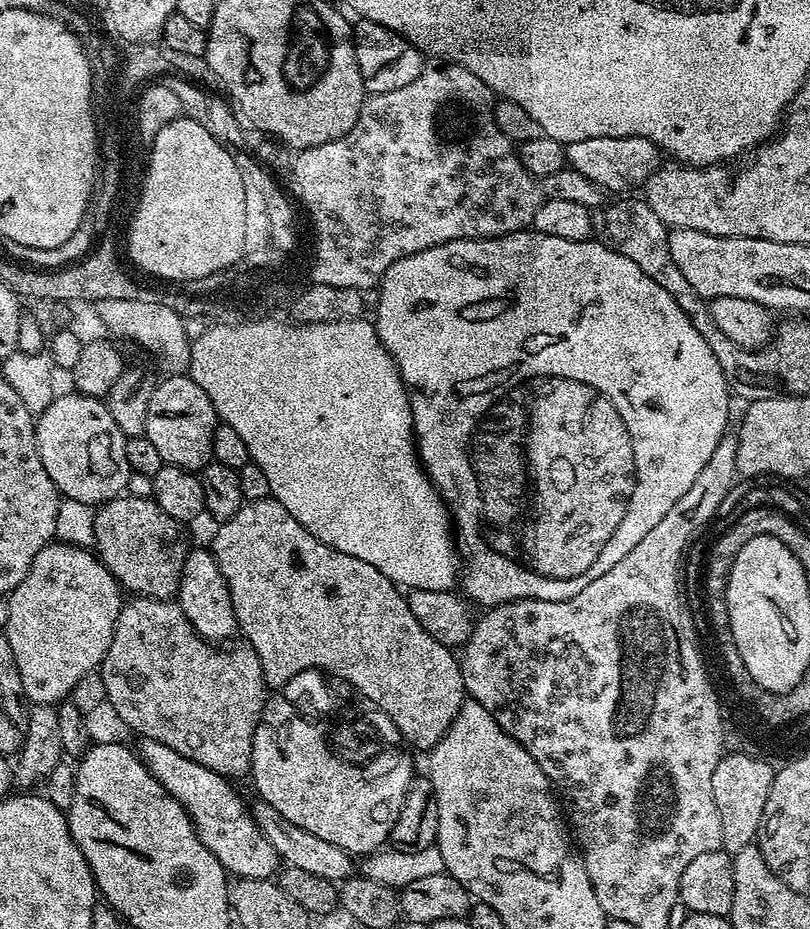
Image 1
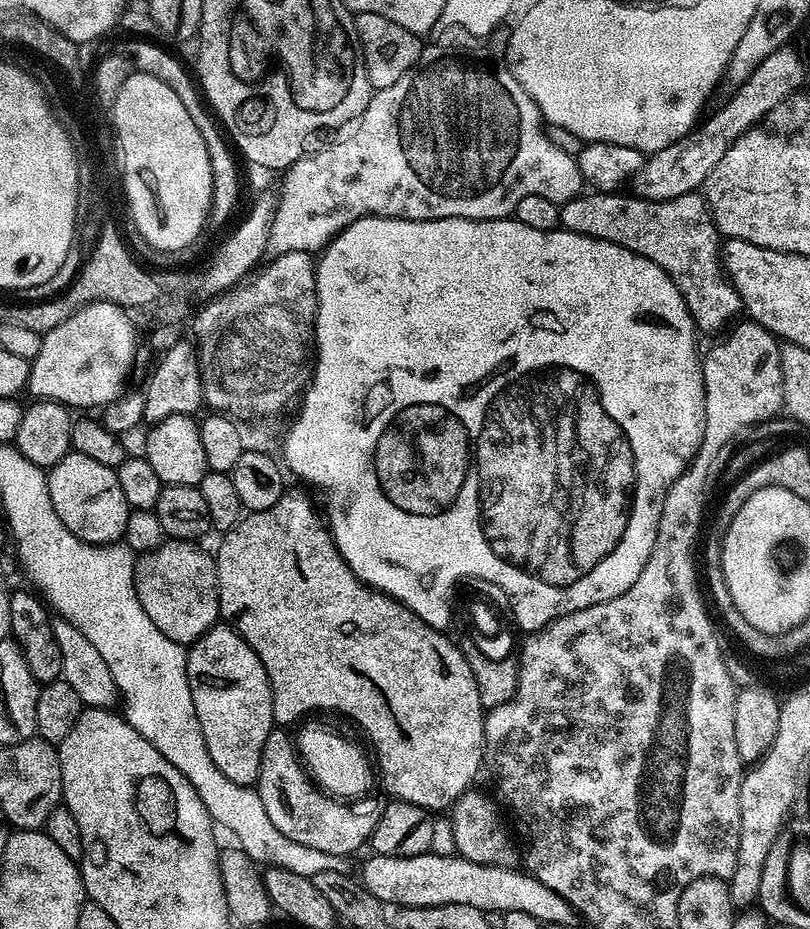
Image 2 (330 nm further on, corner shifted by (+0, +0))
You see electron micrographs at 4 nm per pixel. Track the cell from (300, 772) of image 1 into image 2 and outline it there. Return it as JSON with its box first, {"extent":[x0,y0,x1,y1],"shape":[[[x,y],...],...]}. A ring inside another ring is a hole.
{"extent":[258,730,376,857],"shape":[[[273,730],[270,738],[266,738],[266,746],[262,746],[258,791],[270,822],[274,822],[286,838],[294,838],[294,842],[302,842],[302,846],[351,857],[352,852],[371,841],[376,816],[359,812],[348,805],[351,803],[333,798],[317,787],[297,753],[293,737],[284,732],[287,731]]]}

